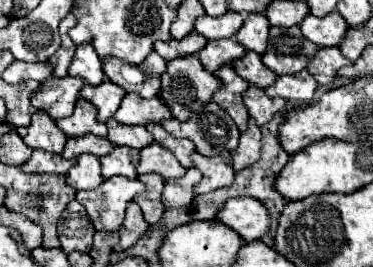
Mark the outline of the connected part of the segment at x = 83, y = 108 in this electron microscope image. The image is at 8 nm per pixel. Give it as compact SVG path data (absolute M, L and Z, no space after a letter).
M79 99L75 105L75 111L71 117L65 119L57 119L57 127L67 135L67 137L81 137L87 133L105 137L107 135L107 127L105 123L97 123L95 119L95 111L93 105L85 99Z

